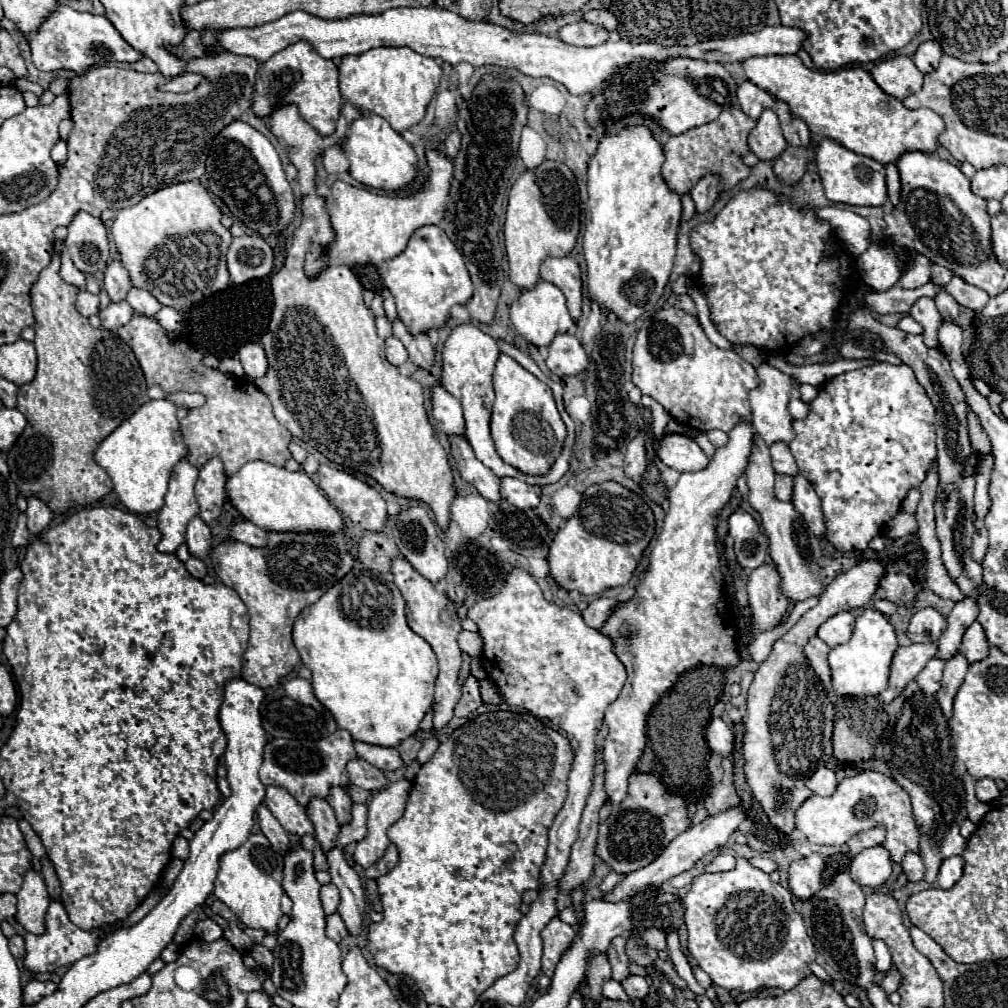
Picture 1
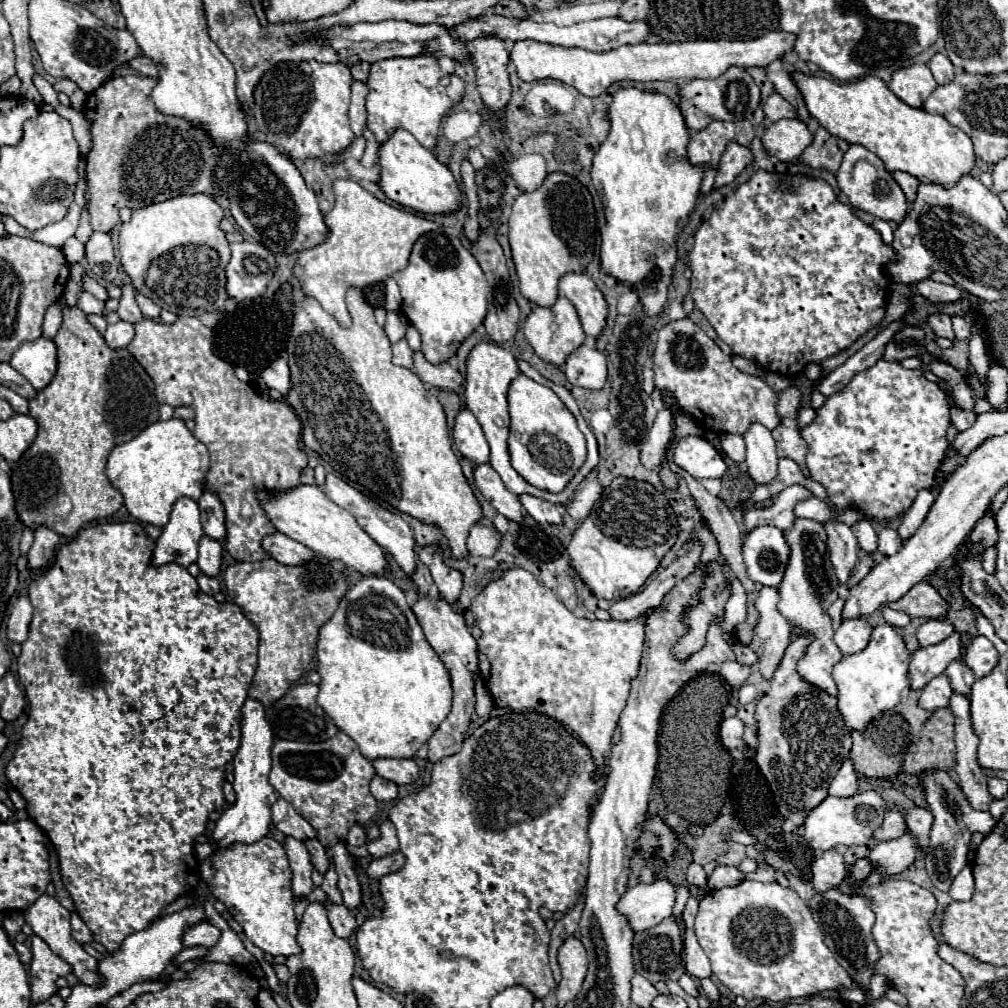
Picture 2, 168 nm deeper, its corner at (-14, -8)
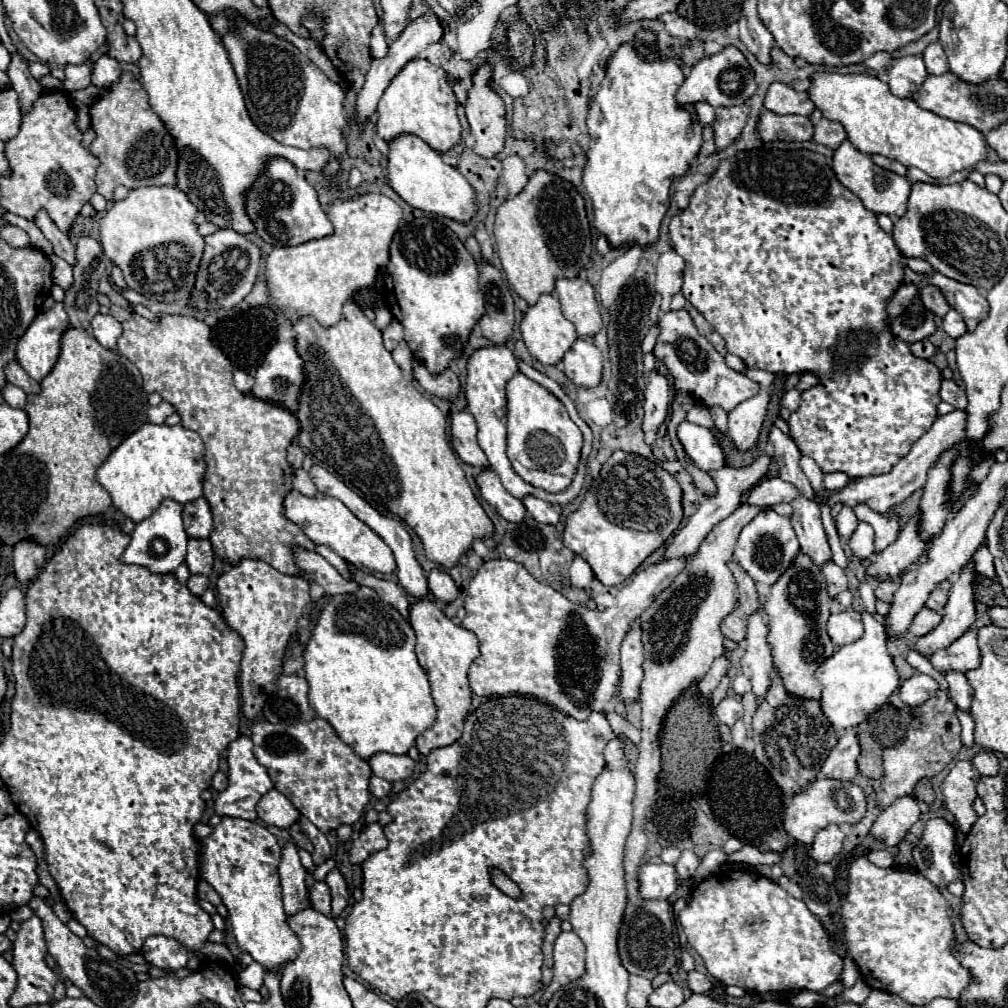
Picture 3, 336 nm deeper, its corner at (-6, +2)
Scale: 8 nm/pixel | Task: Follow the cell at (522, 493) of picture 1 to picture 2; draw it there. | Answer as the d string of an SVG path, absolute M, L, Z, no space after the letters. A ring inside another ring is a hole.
M525 494L525 496L521 496L521 504L539 524L557 524L557 526L563 524L557 506L547 502L547 500L541 500L541 498Z

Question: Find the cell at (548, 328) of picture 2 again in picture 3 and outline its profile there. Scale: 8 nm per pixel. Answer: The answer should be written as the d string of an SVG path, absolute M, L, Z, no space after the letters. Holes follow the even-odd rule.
M543 294L537 304L529 306L523 314L519 328L521 328L521 336L523 336L527 350L541 364L557 364L563 358L563 354L571 348L571 344L577 340L575 326L563 316L561 304L553 294Z

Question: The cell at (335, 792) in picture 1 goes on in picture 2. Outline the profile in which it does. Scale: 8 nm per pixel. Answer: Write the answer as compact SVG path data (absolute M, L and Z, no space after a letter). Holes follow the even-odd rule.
M355 824L351 830L349 830L349 836L347 836L347 844L351 846L363 846L367 842L367 836L365 836L365 828Z

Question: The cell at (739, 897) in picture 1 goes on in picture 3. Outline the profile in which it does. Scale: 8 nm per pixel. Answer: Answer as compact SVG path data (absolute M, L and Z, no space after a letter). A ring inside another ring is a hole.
M729 870L703 880L693 890L687 908L679 914L679 922L691 948L703 958L707 972L723 984L733 984L747 992L821 992L839 980L843 970L843 958L829 948L827 932L807 910L805 902L789 896L773 880L753 872Z

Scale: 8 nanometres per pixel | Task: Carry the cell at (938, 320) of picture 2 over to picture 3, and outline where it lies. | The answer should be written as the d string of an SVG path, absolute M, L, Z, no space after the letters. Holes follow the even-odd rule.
M931 284L923 286L923 290L921 290L921 300L923 300L923 306L925 306L929 312L933 312L935 316L939 316L939 318L943 318L943 316L947 314L947 310L949 310L949 304L947 304L947 300L943 298L943 294L941 294L935 286L931 286Z

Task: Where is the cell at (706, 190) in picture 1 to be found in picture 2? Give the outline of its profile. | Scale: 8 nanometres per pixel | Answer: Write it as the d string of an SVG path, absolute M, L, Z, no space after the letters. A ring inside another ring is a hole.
M731 140L731 144L727 144L721 162L719 162L719 170L717 170L717 178L715 178L715 188L731 184L735 180L735 176L753 162L753 154L747 146Z

